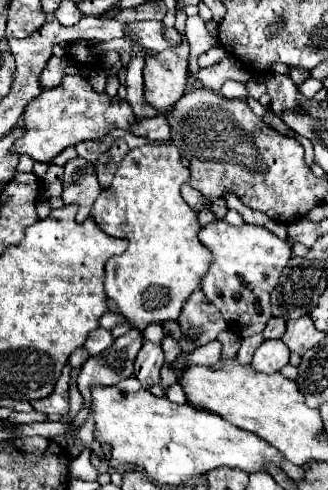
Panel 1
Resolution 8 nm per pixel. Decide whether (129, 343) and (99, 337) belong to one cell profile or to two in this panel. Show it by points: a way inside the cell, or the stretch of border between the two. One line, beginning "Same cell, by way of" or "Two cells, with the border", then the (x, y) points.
Two cells, with the border (89, 357), (98, 356), (98, 354), (101, 354), (104, 350), (110, 348), (110, 346), (112, 346), (112, 344), (115, 342), (115, 340)

